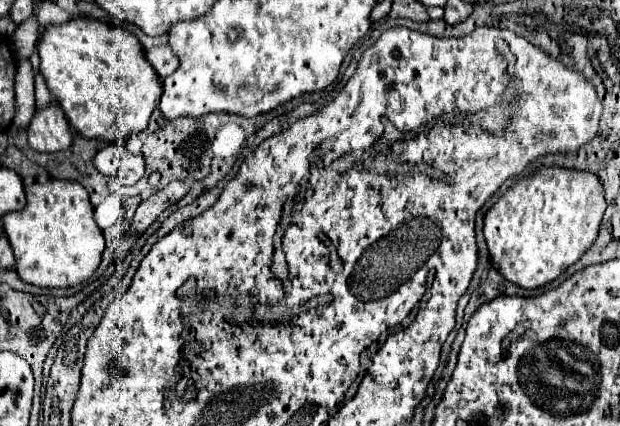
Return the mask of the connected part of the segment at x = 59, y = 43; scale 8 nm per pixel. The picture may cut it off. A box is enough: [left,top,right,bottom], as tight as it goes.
[37,16,163,142]

